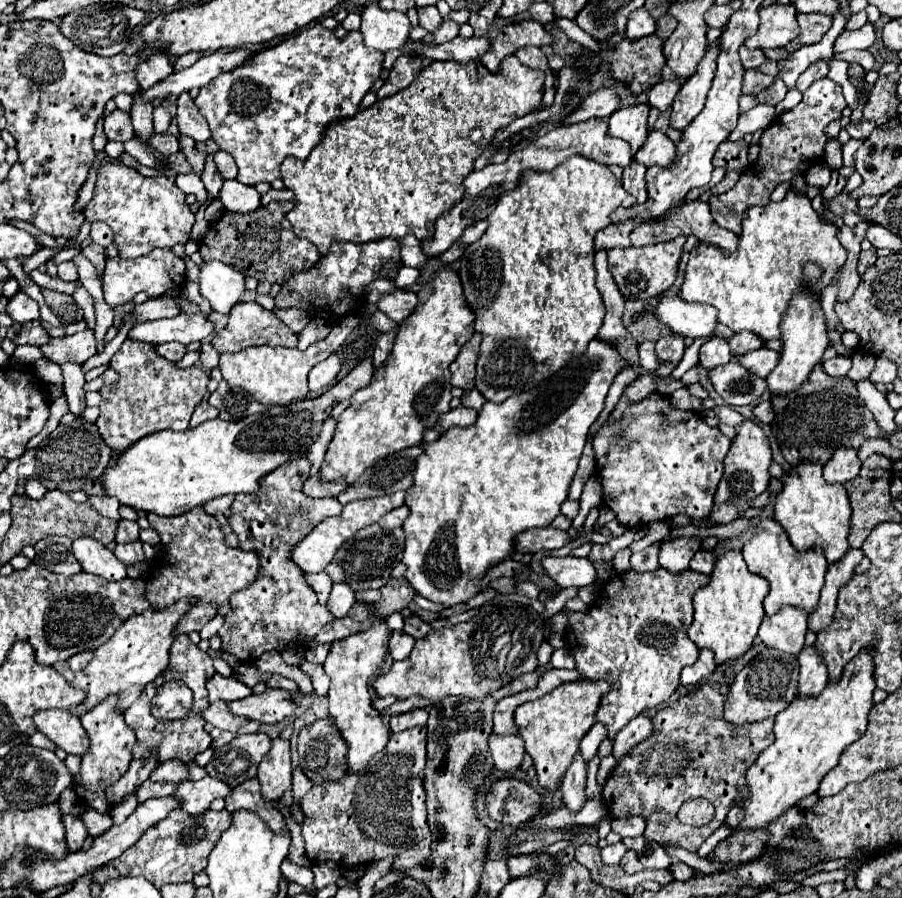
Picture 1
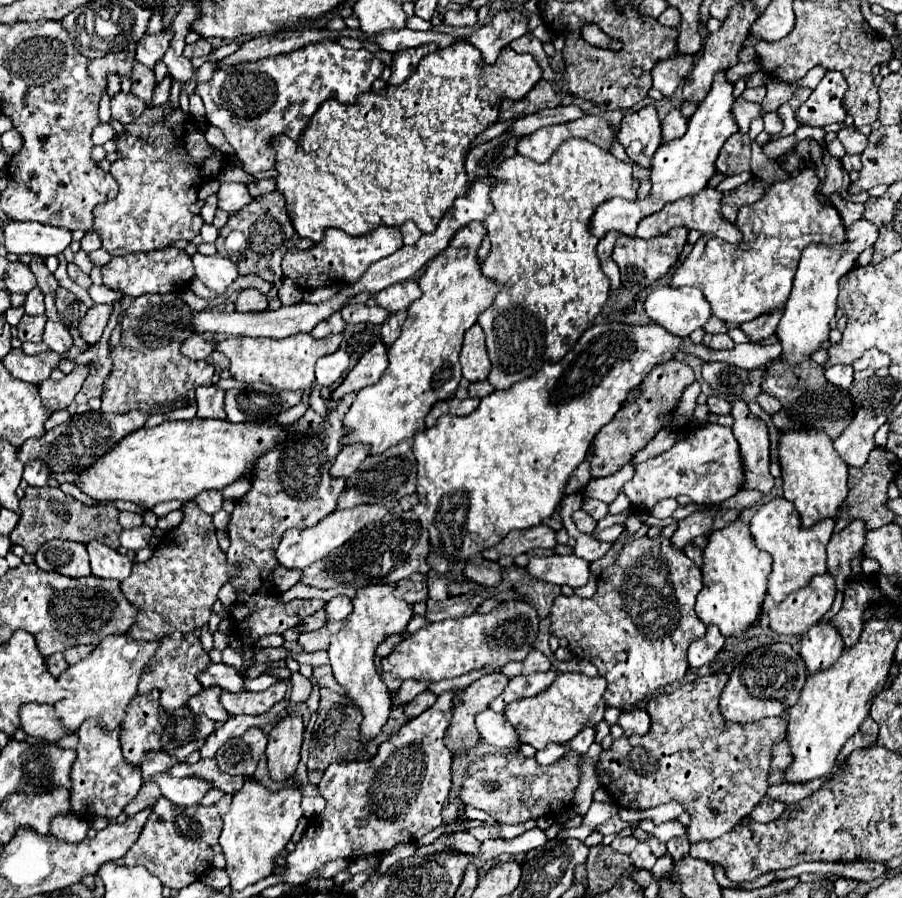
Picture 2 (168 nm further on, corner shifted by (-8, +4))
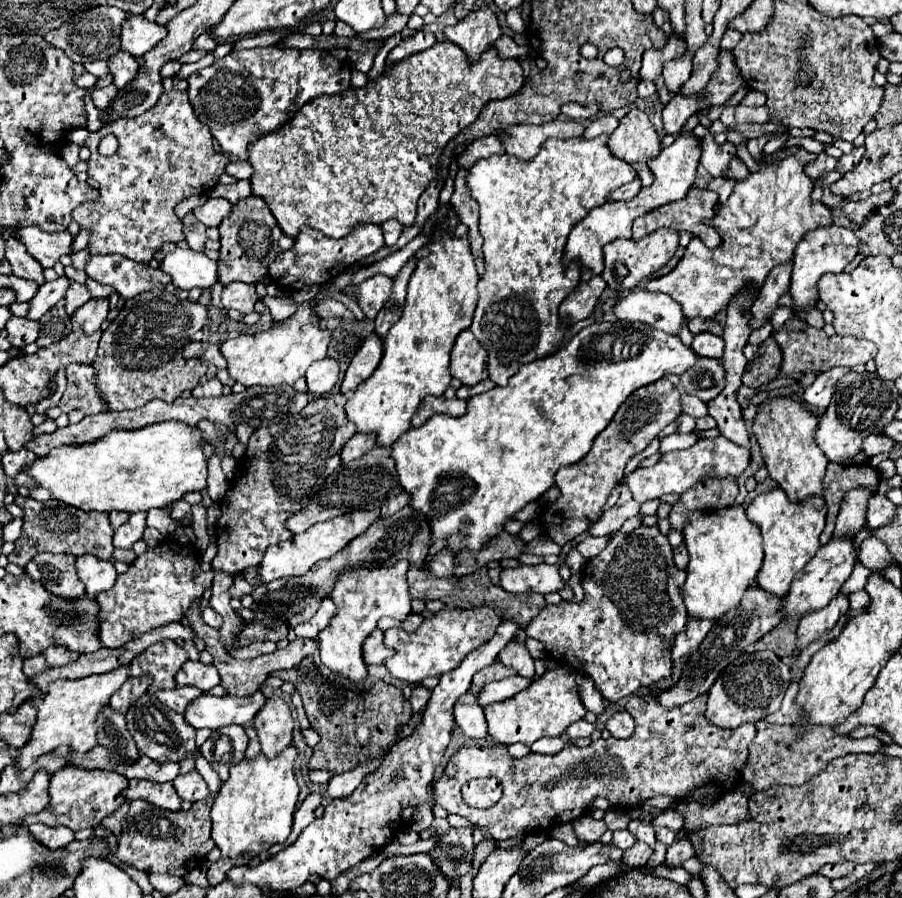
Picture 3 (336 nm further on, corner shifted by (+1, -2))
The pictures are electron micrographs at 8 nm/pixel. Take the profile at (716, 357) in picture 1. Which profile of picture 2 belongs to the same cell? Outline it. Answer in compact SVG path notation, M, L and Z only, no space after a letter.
M704 334L704 344L714 350L732 350L734 342L728 334Z

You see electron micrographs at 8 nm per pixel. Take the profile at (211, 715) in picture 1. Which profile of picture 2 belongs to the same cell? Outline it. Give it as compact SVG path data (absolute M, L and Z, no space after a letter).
M204 688L200 694L192 696L186 706L194 714L204 714L204 716L208 716L214 722L218 722L218 720L226 722L228 720L228 714L224 712L224 708L220 704L218 694L220 694L220 688Z

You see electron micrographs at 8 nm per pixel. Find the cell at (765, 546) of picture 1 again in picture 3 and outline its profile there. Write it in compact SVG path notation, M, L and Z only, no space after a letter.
M781 488L759 494L747 504L747 518L759 526L763 536L765 560L757 574L757 586L761 586L761 590L777 598L783 598L789 592L795 574L803 570L803 566L817 554L821 546L819 536L825 528L825 514L827 510L823 498L811 498L805 504L793 504Z

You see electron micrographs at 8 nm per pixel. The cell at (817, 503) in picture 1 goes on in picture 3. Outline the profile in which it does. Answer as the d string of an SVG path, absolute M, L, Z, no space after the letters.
M783 396L767 398L761 404L761 410L755 418L753 432L761 446L761 454L769 470L769 476L777 482L781 490L785 490L791 502L805 502L807 498L825 494L823 476L827 472L829 460L825 458L825 454L821 454L815 442L817 424L817 418L813 418L801 402Z

